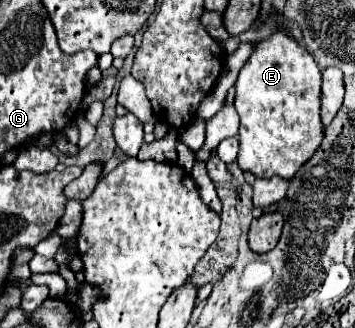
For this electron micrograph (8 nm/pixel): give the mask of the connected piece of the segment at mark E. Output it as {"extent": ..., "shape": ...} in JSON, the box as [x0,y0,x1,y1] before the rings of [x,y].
{"extent":[235,31,323,179],"shape":[[[283,31],[273,33],[269,39],[255,43],[251,59],[239,71],[235,83],[235,109],[241,117],[239,127],[239,157],[237,163],[243,171],[251,171],[255,177],[281,177],[293,179],[299,167],[307,163],[323,141],[323,123],[320,117],[321,72],[313,55],[289,39]]]}

